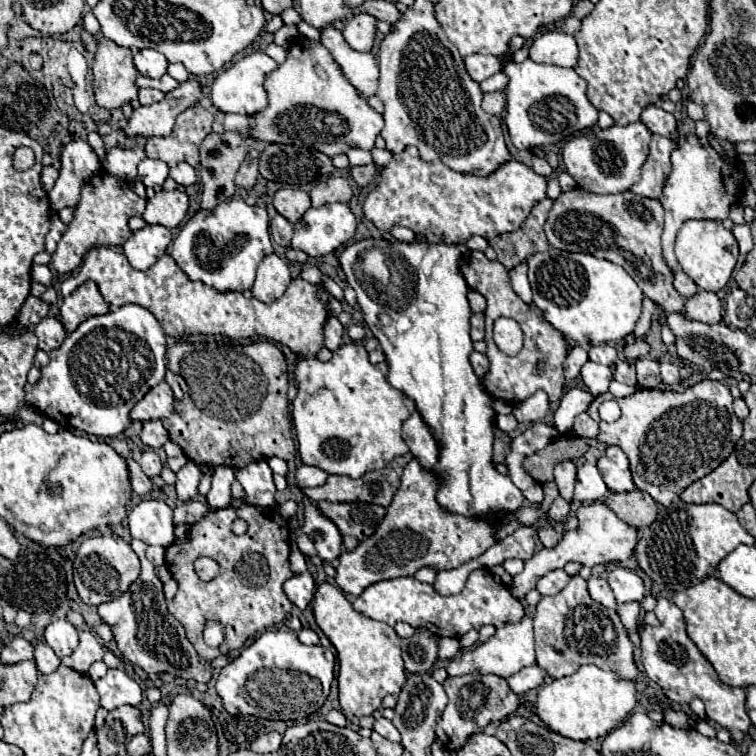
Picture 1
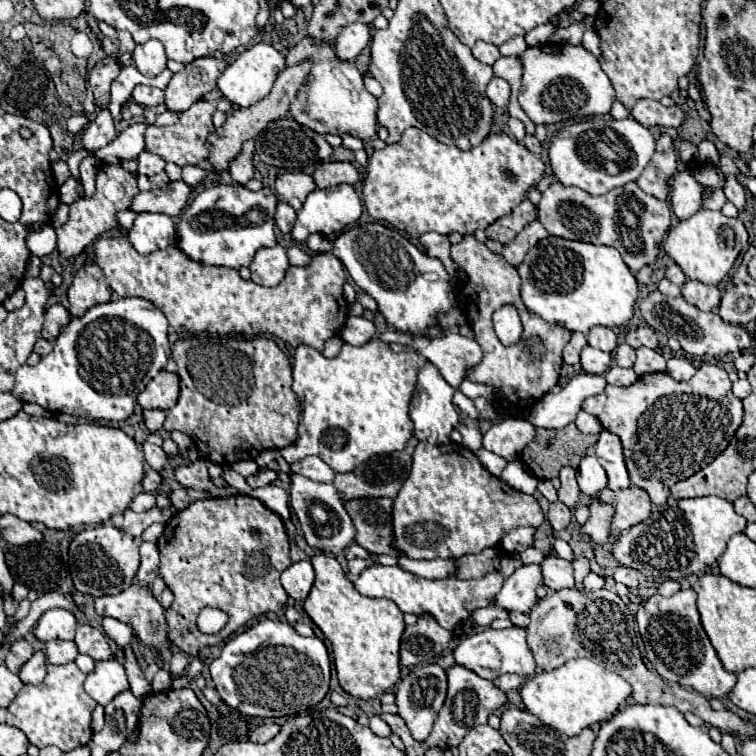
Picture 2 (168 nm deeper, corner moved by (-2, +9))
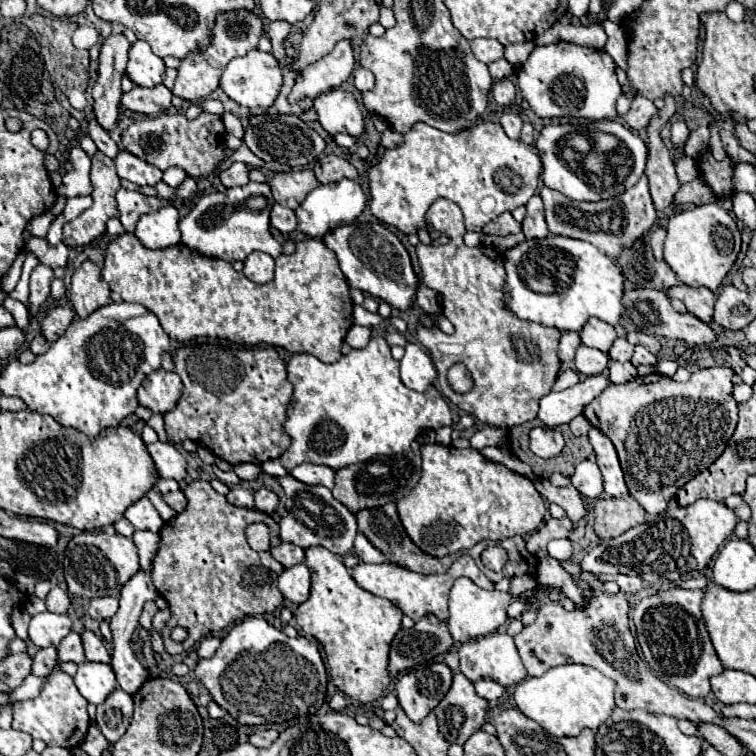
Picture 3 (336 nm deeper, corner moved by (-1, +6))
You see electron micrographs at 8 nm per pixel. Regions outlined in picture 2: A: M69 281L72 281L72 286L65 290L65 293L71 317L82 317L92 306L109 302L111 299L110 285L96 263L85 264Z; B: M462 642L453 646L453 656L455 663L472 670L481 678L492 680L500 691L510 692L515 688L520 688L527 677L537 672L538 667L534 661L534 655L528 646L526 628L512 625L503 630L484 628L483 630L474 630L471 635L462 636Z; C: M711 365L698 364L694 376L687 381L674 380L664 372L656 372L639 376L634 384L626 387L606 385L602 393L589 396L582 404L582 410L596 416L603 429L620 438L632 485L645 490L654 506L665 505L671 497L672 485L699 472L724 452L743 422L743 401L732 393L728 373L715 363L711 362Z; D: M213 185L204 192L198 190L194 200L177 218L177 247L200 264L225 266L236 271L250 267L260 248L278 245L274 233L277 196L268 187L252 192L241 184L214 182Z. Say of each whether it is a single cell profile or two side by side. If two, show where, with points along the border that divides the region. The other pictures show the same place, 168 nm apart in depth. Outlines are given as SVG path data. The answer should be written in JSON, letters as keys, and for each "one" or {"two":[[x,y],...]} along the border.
{"A":"one","B":{"two":[[526,677],[519,673],[508,672],[498,675],[493,681]]},"C":"one","D":"one"}

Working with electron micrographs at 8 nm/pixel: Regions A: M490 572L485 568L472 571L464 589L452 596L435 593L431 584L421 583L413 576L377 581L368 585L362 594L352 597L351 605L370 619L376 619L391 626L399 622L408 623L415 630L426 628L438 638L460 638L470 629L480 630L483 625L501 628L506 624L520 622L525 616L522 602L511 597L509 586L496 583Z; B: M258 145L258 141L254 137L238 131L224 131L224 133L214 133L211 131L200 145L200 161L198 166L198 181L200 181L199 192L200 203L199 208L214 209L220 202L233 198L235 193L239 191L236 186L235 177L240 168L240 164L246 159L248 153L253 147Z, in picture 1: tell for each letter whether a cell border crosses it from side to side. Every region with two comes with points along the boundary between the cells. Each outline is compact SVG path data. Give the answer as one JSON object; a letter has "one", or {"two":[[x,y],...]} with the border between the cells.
{"A":"one","B":"one"}

